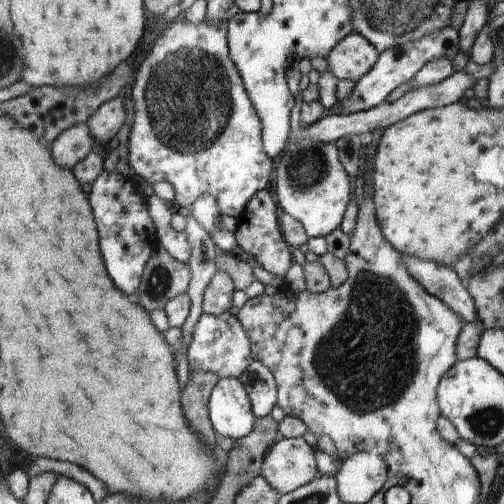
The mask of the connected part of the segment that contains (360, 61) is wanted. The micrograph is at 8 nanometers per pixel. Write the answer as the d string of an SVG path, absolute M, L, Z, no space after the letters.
M352 32L327 57L329 69L338 80L358 82L372 70L378 60L379 52L364 36Z

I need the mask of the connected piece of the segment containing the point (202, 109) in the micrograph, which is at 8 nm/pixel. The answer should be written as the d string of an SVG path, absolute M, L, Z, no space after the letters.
M176 19L171 22L168 28L163 30L162 36L160 36L152 44L152 52L148 54L148 58L142 62L140 70L138 70L138 76L132 84L131 99L134 101L134 120L131 126L128 139L128 162L130 166L134 168L136 176L141 176L149 184L154 185L156 182L169 182L174 187L175 200L174 204L176 209L180 211L188 212L192 205L203 194L210 194L214 200L217 200L218 208L221 214L224 216L240 216L241 212L244 212L248 200L258 192L258 190L266 189L268 182L270 182L270 174L272 174L272 168L274 168L274 162L270 166L270 157L266 153L266 149L263 147L263 124L246 90L244 88L243 80L239 74L239 69L234 66L234 62L230 60L229 46L227 41L227 26L228 21L218 22L218 24L210 24L205 20L200 23L191 23L186 19Z

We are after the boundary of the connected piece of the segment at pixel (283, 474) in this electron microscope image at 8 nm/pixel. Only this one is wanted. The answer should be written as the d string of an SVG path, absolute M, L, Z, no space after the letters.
M302 437L281 438L274 443L260 470L260 476L281 496L318 478L314 449Z

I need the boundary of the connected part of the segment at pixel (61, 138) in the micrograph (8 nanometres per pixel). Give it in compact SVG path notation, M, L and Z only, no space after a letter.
M86 122L60 132L51 146L52 160L60 168L72 169L92 150L91 130Z

